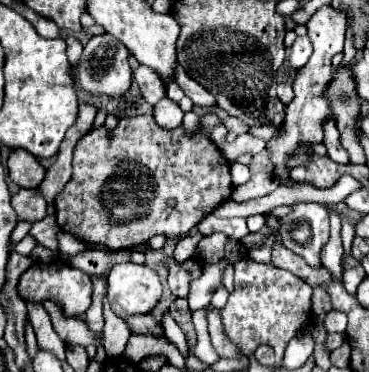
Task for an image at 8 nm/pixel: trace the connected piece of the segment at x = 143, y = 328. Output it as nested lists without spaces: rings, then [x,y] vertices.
[[[142,314],[142,316],[128,316],[124,322],[130,328],[130,334],[150,334],[156,338],[164,336],[162,324],[152,316],[152,314]]]

